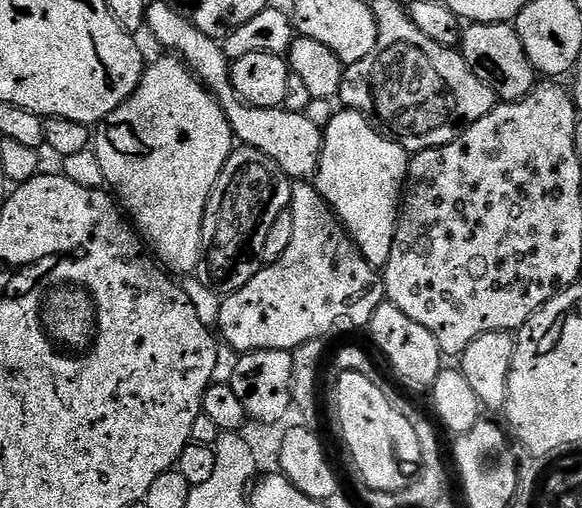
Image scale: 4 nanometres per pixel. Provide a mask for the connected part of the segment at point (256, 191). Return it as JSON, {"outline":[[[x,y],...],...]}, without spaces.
{"outline":[[[243,145],[233,150],[232,156],[226,161],[214,185],[212,196],[208,198],[208,204],[204,210],[200,263],[194,272],[195,278],[200,278],[202,286],[217,291],[217,296],[220,297],[232,295],[238,289],[242,289],[246,281],[250,281],[259,273],[264,263],[262,245],[266,241],[266,233],[270,233],[270,225],[274,225],[278,213],[289,210],[292,201],[292,184],[293,180],[273,159],[266,157],[266,153]]]}

